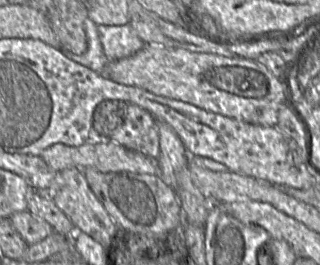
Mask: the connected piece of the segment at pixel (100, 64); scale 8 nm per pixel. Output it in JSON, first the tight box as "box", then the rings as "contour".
{"box":[61,17,108,74],"contour":[[[87,17],[84,22],[84,30],[88,47],[83,54],[76,55],[64,48],[61,51],[67,58],[100,74],[106,67],[108,59],[103,51],[97,25]]]}

